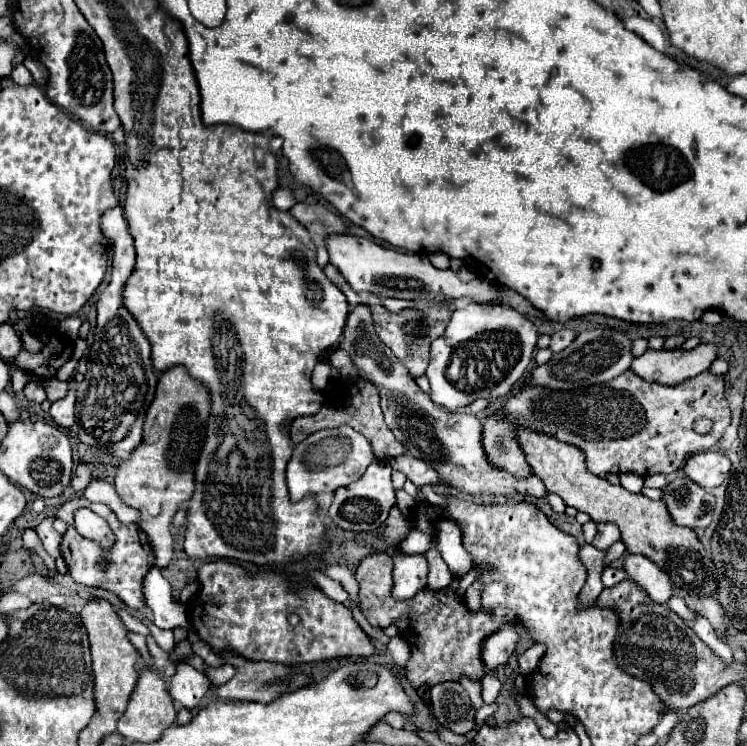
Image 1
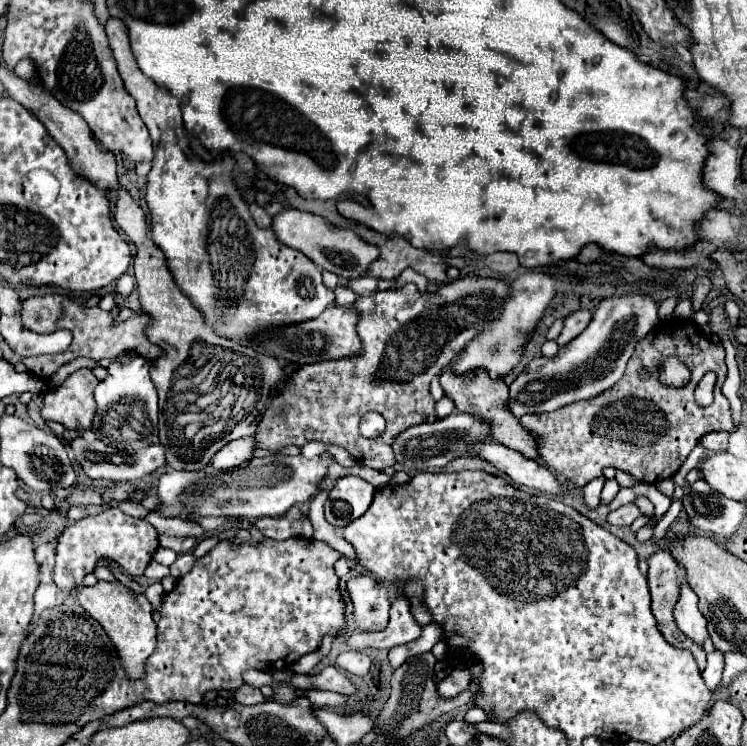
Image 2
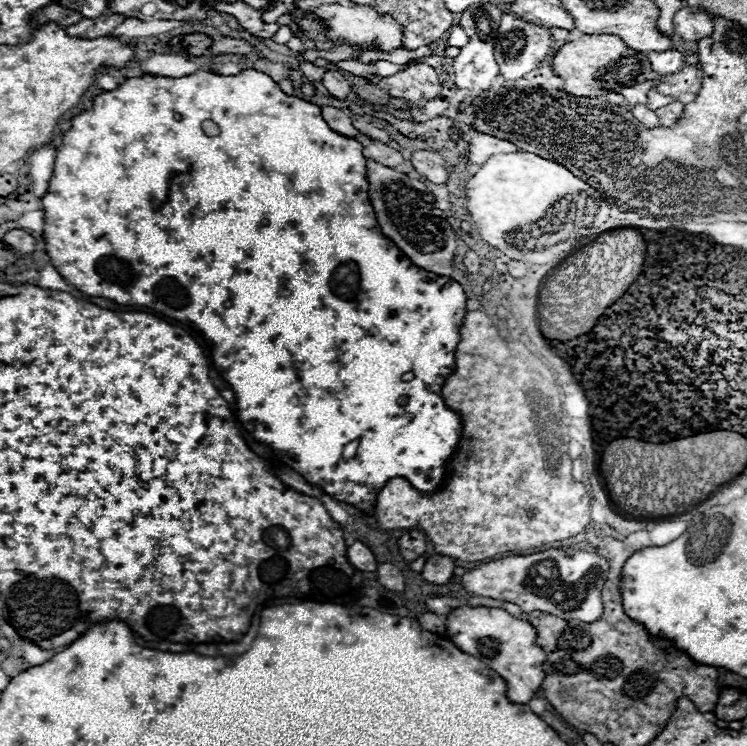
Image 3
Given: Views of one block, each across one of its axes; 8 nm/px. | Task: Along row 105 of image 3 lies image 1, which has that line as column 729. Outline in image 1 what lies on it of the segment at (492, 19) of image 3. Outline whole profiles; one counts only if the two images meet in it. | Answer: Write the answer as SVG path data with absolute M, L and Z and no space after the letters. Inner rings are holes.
M714 450L698 452L688 458L684 472L696 484L704 488L716 488L726 480L730 472L730 460L724 454L714 452Z

